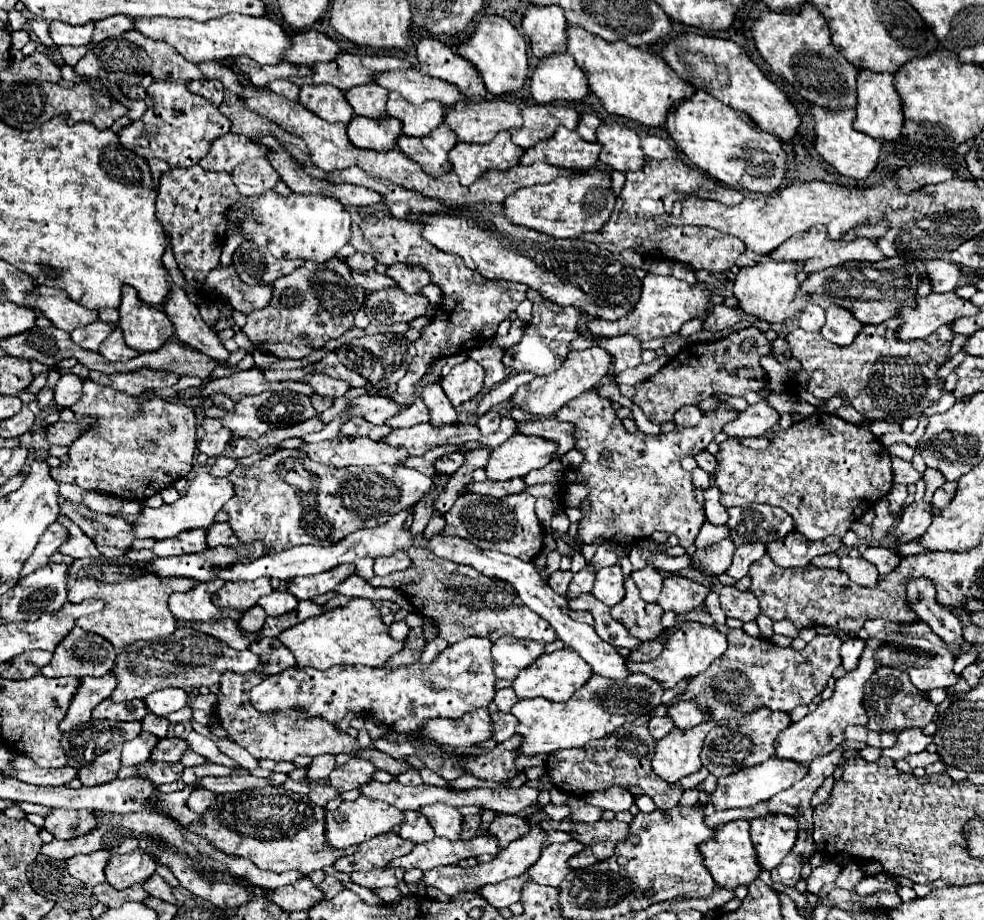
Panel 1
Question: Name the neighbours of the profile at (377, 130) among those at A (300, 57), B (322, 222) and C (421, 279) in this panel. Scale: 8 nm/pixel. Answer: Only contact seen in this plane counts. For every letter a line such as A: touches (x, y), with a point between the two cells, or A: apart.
A: apart
B: apart
C: apart

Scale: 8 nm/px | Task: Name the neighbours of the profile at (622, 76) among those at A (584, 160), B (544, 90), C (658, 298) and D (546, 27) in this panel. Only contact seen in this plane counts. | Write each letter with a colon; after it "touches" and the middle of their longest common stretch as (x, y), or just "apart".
A: apart
B: touches (579, 68)
C: apart
D: touches (566, 37)

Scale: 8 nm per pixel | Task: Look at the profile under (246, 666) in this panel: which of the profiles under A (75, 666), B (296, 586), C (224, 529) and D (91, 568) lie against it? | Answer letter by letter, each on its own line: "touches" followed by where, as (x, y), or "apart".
A: touches (114, 660)
B: apart
C: apart
D: touches (147, 639)

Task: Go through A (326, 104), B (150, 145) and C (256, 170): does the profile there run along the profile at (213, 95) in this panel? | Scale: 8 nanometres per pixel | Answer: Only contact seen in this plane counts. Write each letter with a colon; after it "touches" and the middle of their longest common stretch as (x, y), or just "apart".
A: apart
B: touches (200, 95)
C: apart

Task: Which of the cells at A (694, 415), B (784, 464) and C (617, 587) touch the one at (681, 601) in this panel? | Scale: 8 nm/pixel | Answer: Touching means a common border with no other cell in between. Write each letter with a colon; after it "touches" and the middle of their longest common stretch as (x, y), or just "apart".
A: apart
B: apart
C: apart

